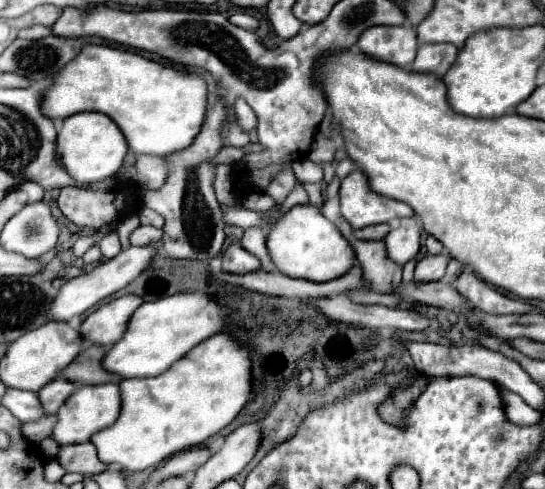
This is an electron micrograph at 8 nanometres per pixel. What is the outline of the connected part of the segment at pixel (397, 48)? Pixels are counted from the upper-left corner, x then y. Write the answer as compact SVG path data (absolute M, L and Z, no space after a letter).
M405 23L397 27L377 25L363 31L357 41L357 47L375 59L395 63L403 69L409 69L417 55L417 33L415 27Z

